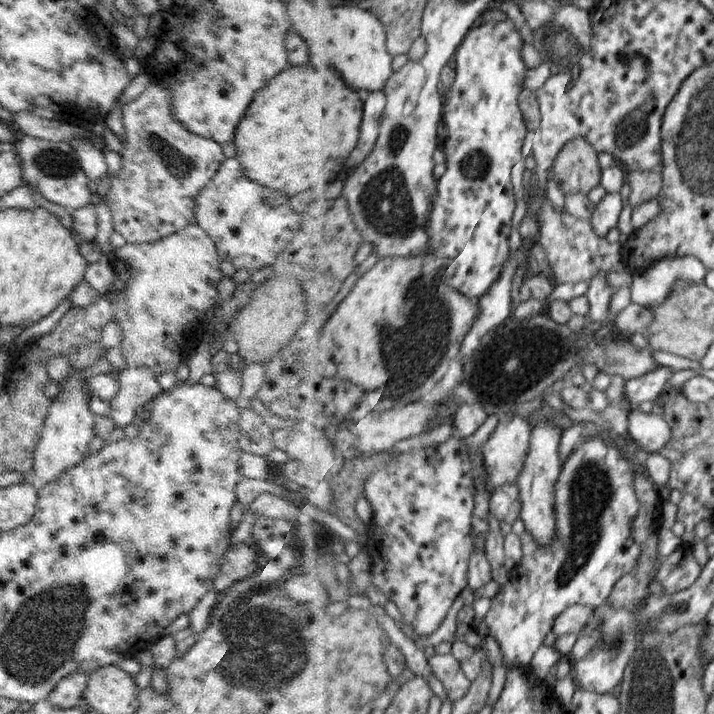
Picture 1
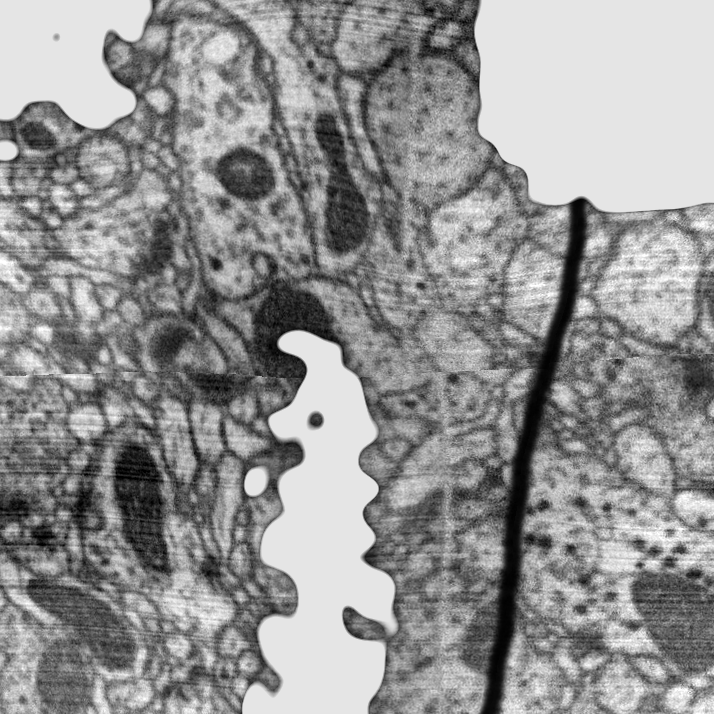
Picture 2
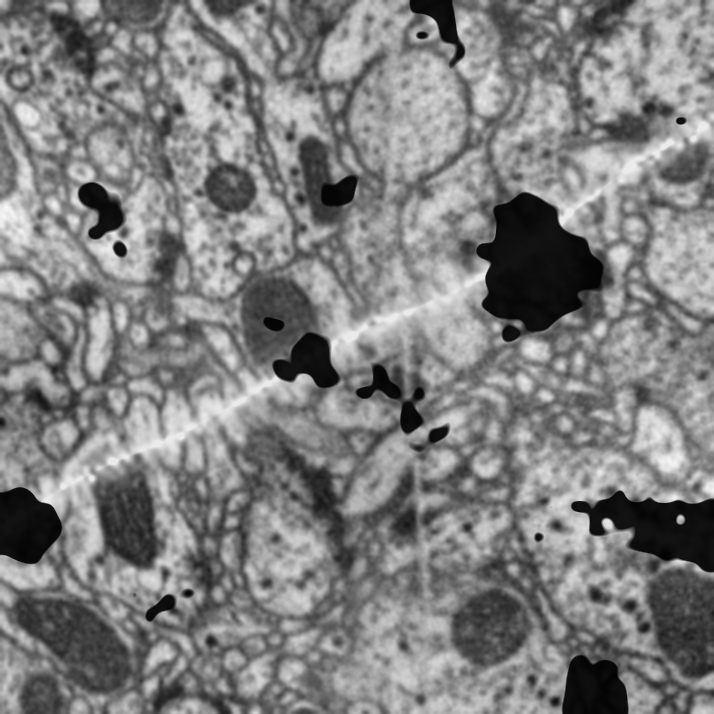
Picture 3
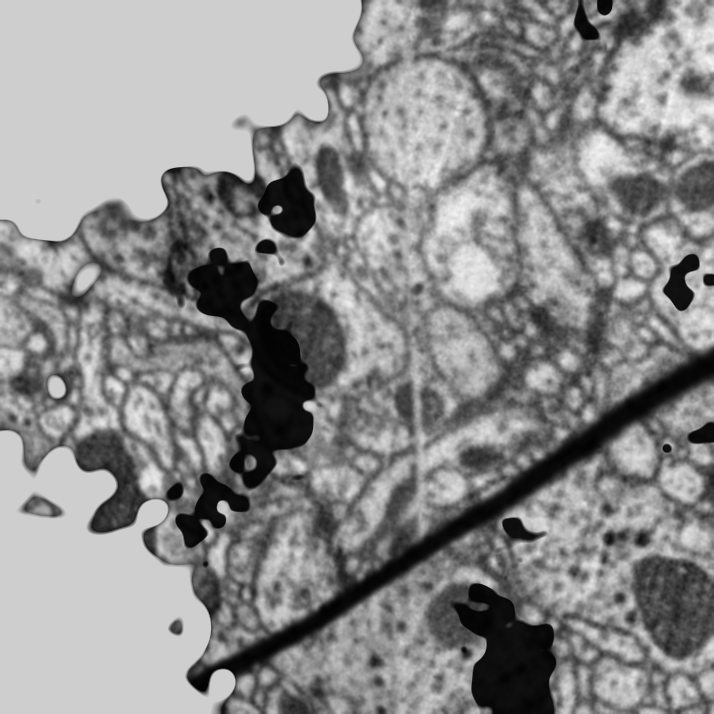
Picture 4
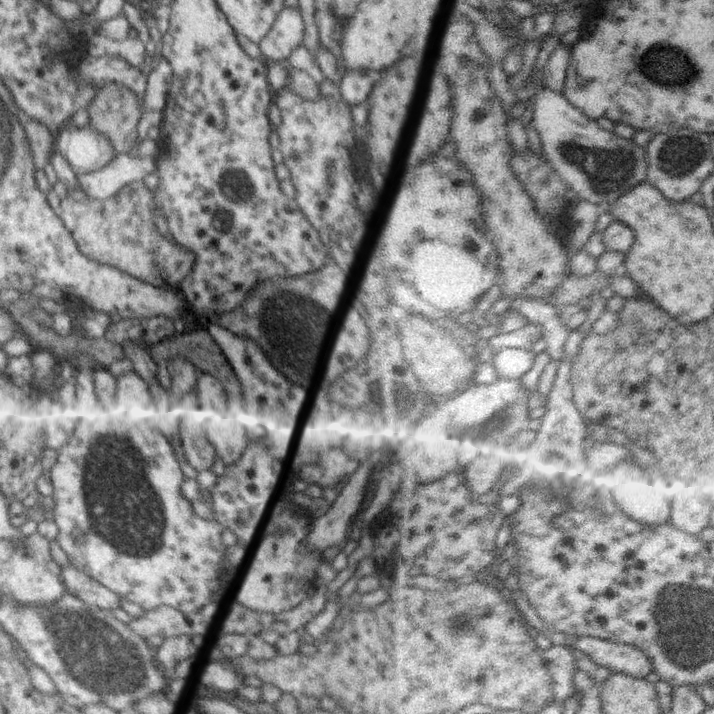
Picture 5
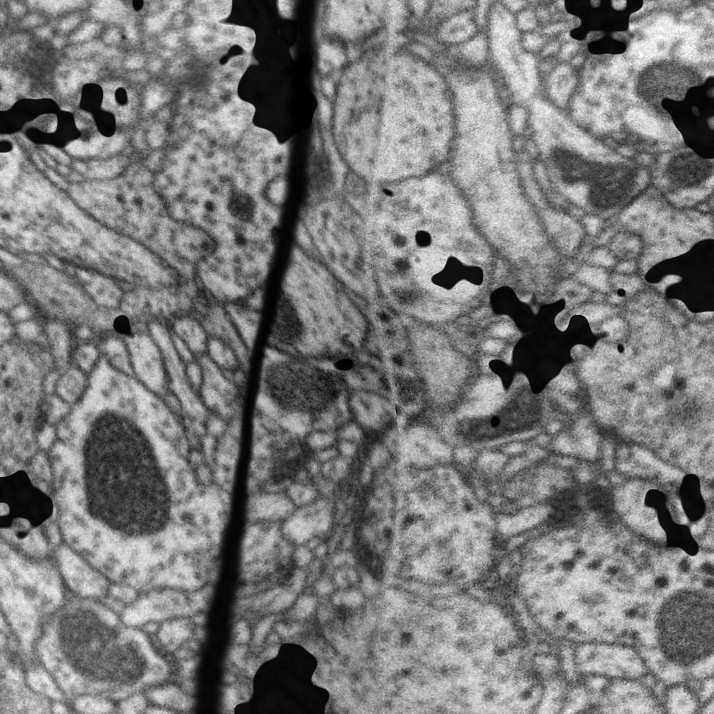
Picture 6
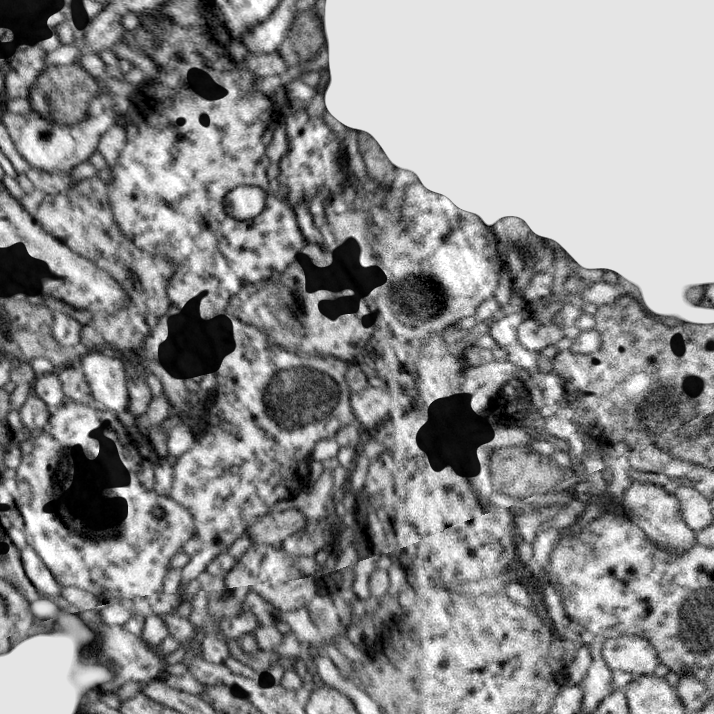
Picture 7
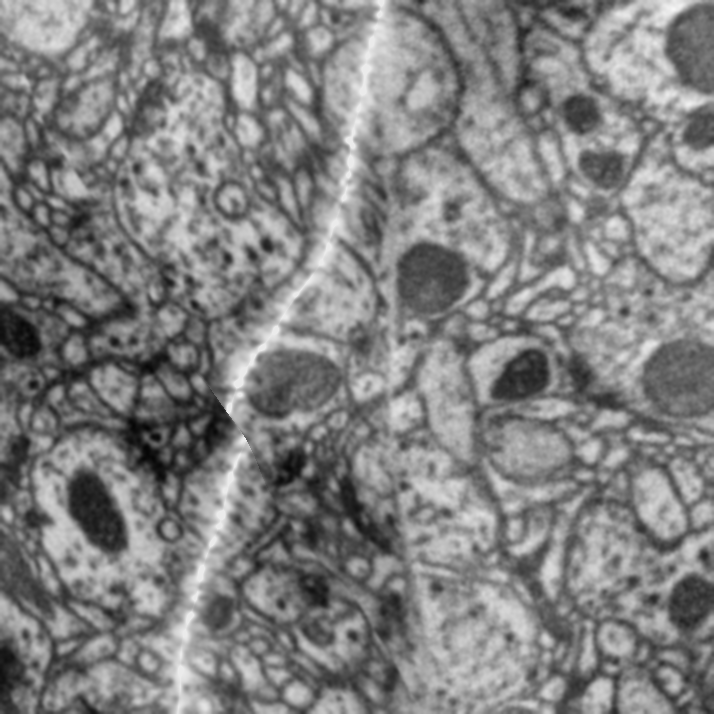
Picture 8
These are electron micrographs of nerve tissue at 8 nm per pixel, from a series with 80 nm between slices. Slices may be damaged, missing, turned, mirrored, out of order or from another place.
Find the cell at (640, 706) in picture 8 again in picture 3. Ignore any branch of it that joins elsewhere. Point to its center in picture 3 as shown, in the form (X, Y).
(632, 696)

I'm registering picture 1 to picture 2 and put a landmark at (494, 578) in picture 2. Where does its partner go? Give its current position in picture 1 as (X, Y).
(269, 587)

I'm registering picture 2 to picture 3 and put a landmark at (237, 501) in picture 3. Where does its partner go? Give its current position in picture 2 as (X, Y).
(245, 512)

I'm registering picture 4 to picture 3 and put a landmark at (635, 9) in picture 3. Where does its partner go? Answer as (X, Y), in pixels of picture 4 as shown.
(664, 14)

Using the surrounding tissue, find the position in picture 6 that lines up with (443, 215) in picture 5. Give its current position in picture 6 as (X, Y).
(440, 220)

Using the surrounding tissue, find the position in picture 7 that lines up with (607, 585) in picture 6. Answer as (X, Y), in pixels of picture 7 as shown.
(622, 579)

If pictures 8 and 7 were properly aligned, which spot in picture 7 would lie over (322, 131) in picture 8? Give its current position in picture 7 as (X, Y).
(350, 147)

